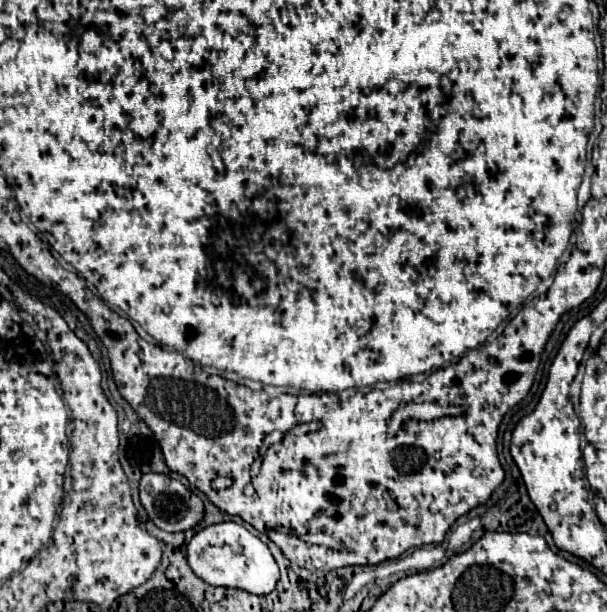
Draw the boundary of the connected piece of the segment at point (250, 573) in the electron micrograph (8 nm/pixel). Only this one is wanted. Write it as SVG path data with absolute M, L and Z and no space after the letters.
M235 522L213 524L199 530L187 544L187 560L191 570L211 586L239 588L251 594L269 594L279 580L279 568L271 550L245 526Z

